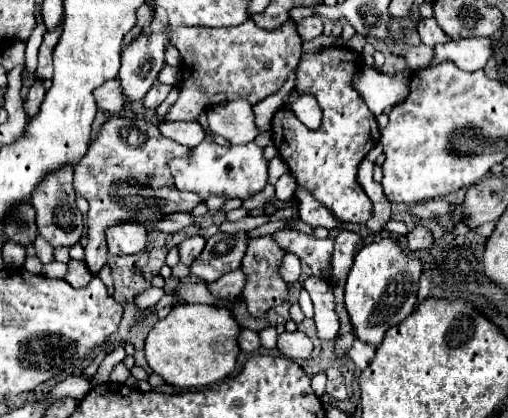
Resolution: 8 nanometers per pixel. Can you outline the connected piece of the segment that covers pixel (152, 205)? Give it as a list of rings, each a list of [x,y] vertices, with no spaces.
[[[111,116],[93,140],[87,156],[75,166],[75,190],[89,202],[87,228],[89,244],[85,246],[85,262],[97,274],[107,262],[109,250],[105,230],[123,222],[139,222],[153,230],[161,218],[175,212],[191,212],[197,204],[185,204],[177,192],[167,162],[175,156],[189,156],[191,148],[163,136],[153,122],[131,116]]]

